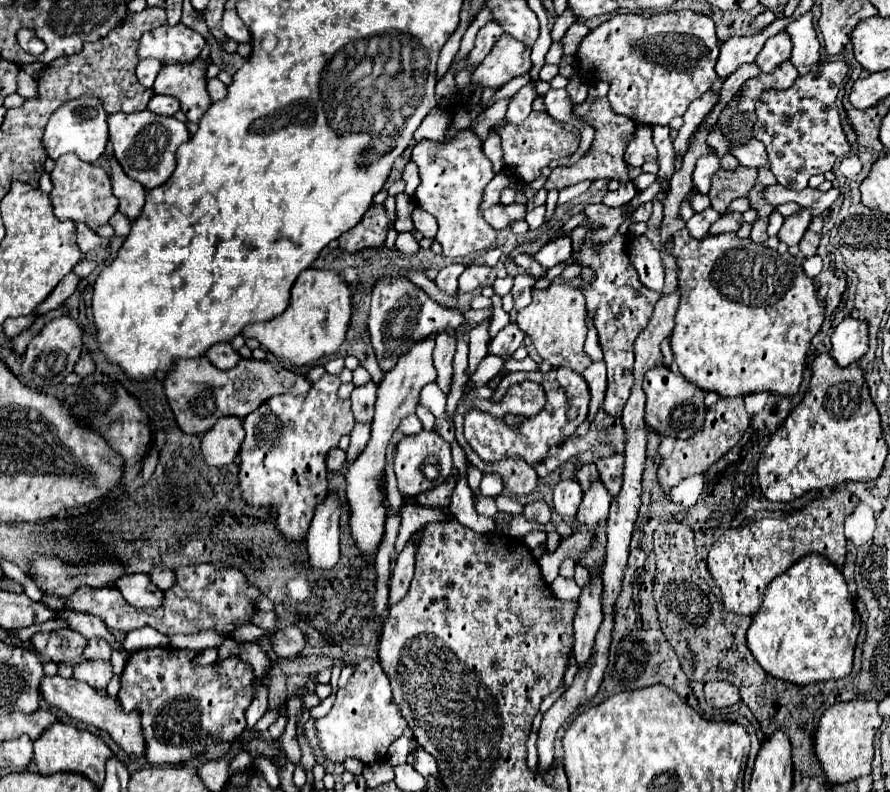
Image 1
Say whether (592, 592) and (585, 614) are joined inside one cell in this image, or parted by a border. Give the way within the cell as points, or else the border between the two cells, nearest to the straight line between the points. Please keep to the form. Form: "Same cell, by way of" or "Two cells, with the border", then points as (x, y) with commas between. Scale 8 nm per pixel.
Same cell, by way of (591, 603)

